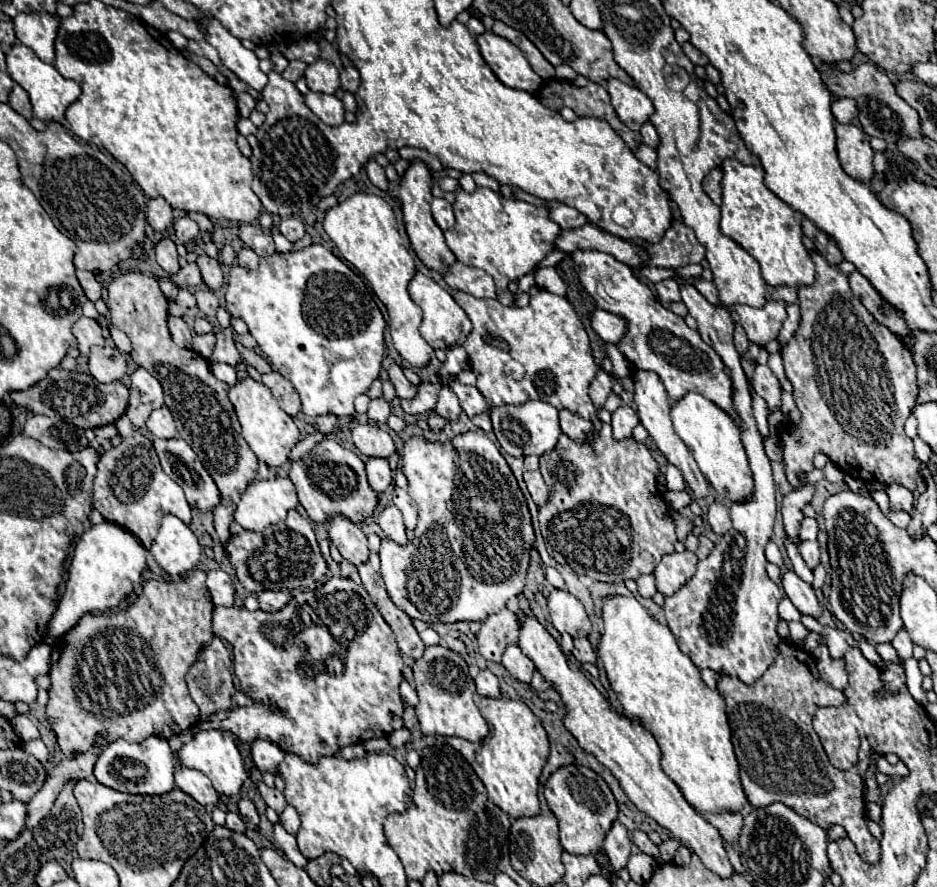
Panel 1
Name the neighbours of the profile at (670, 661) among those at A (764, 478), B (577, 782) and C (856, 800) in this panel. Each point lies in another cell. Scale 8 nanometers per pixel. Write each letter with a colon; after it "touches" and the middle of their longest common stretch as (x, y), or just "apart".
A: touches (680, 648)
B: apart
C: touches (733, 745)

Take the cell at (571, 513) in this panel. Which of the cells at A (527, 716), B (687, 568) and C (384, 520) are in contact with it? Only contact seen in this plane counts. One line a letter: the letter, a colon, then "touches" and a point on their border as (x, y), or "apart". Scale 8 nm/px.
A: apart
B: touches (660, 558)
C: apart

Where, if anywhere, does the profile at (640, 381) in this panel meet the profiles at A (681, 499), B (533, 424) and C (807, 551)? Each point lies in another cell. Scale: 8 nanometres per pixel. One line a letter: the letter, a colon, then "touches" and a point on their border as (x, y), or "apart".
A: touches (690, 492)
B: apart
C: apart

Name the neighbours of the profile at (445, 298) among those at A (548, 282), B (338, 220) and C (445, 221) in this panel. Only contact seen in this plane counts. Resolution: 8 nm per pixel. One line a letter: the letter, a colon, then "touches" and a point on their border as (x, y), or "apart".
A: apart
B: touches (422, 312)
C: apart

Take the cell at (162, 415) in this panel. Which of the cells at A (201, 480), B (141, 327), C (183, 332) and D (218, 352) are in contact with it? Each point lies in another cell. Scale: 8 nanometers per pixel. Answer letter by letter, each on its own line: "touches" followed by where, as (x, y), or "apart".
A: touches (163, 438)
B: touches (172, 417)
C: apart
D: apart

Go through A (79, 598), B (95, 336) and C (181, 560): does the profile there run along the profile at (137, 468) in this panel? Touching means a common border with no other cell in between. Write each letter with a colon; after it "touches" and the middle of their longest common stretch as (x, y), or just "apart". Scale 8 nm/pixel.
A: touches (128, 531)
B: apart
C: touches (160, 524)

